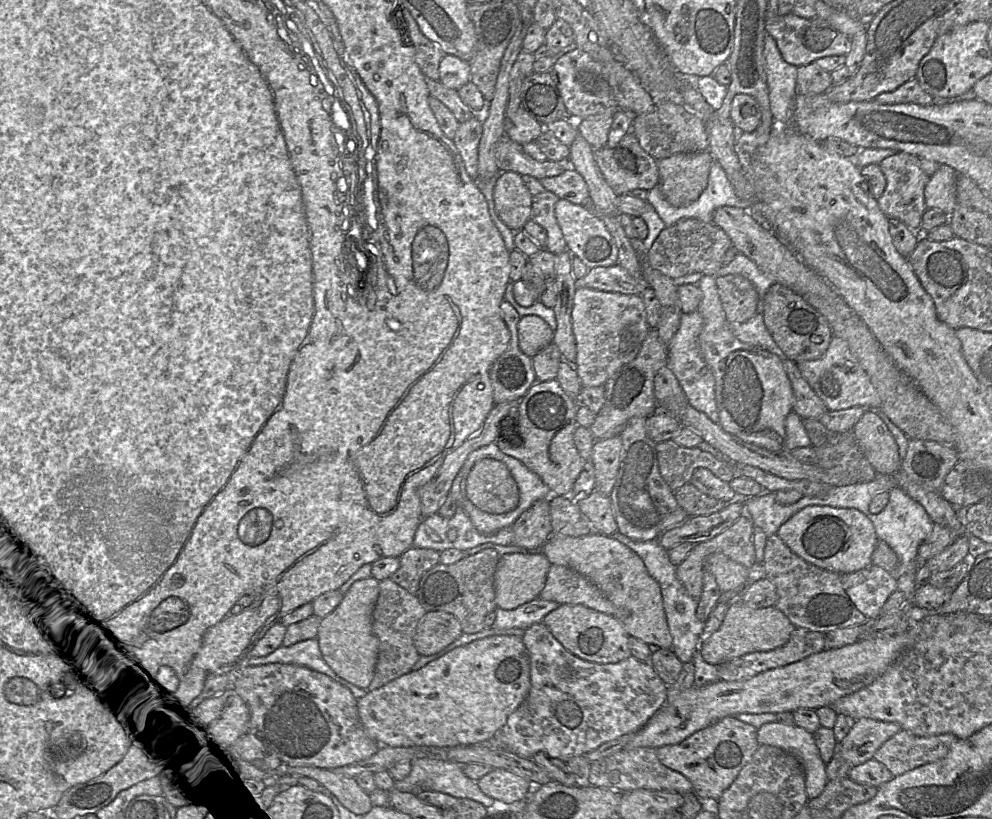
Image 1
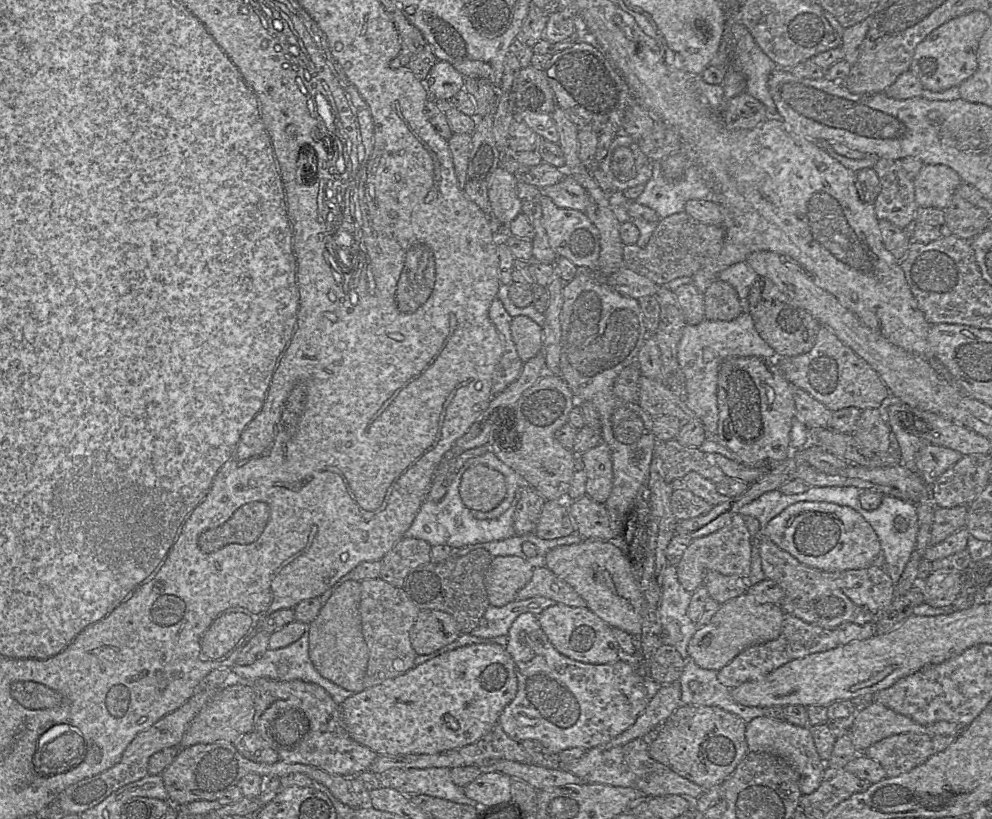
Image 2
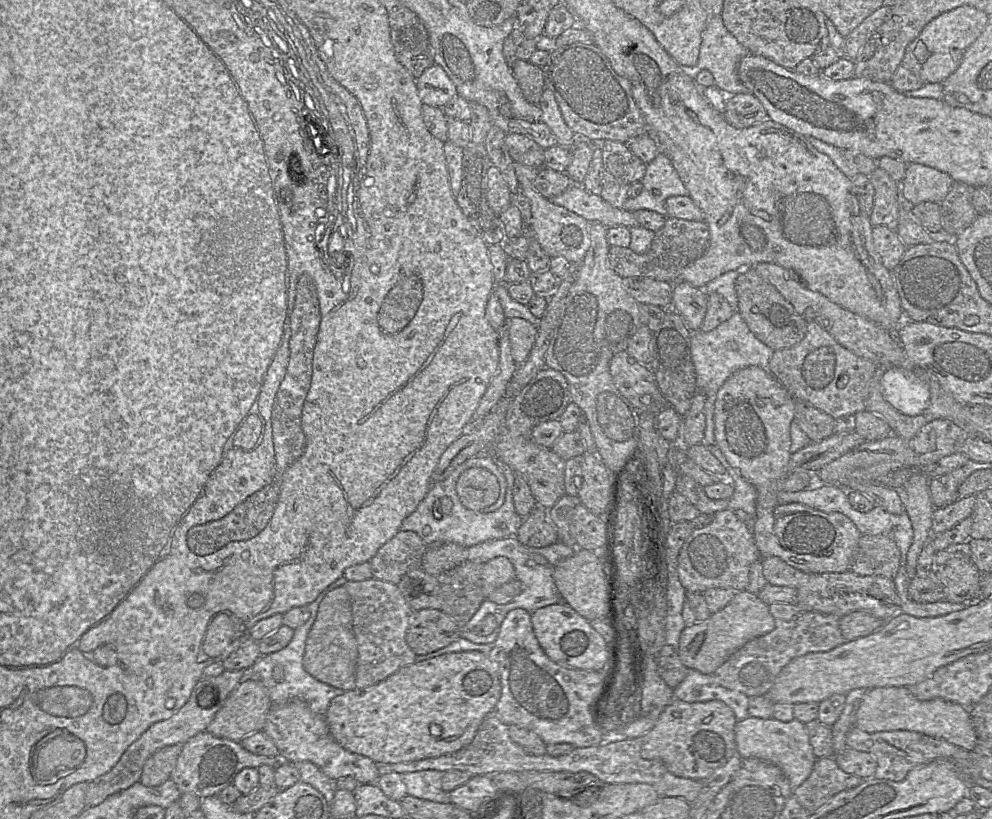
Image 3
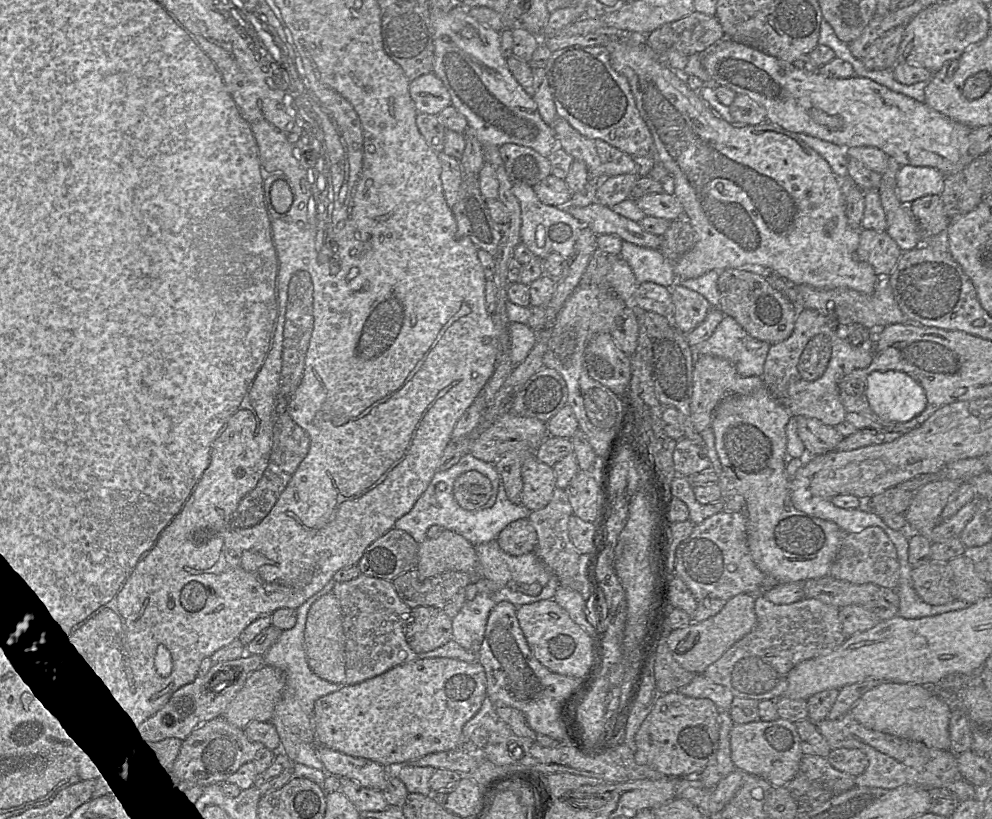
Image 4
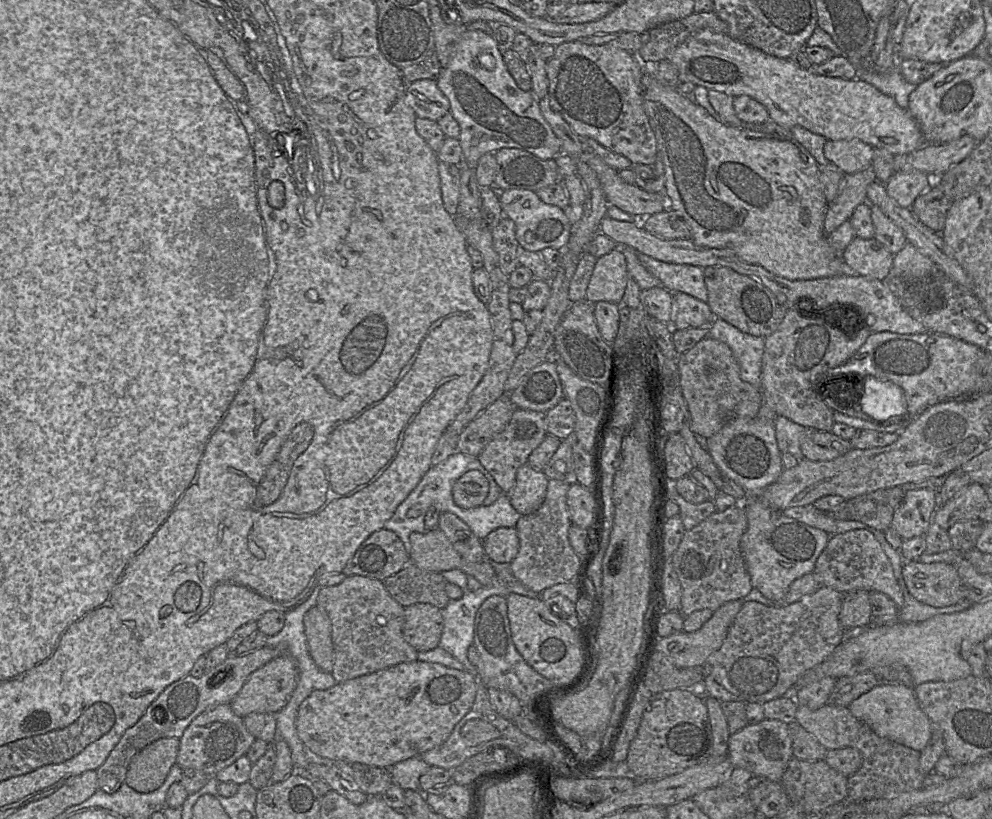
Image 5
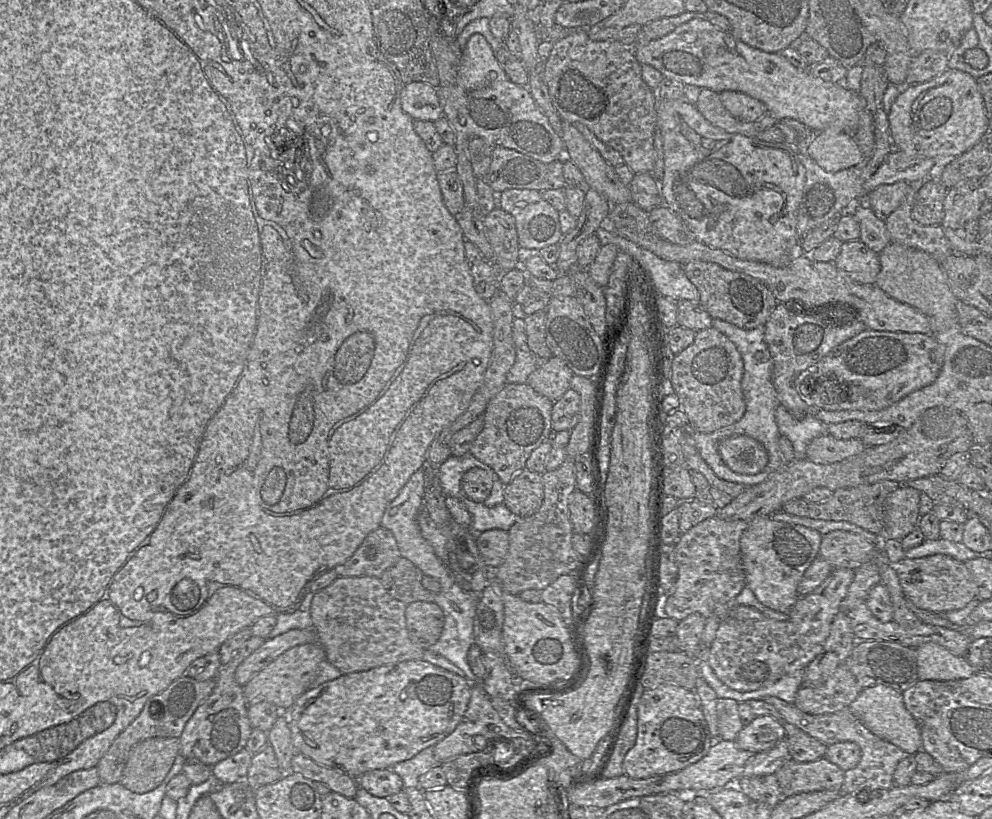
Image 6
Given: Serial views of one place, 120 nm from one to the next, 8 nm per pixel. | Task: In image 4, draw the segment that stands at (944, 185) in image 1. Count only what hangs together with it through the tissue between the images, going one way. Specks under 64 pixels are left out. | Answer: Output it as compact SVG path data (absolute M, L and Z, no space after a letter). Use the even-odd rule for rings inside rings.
M901 166L897 174L897 195L901 203L911 204L927 195L941 195L945 175L932 167Z

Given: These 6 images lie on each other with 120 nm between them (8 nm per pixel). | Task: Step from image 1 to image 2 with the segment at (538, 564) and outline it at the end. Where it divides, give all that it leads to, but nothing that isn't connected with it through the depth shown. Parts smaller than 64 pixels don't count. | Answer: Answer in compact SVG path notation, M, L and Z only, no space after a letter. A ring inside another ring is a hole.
M518 556L493 557L485 573L485 588L490 605L501 607L514 601L517 592L530 581L533 571L534 568Z

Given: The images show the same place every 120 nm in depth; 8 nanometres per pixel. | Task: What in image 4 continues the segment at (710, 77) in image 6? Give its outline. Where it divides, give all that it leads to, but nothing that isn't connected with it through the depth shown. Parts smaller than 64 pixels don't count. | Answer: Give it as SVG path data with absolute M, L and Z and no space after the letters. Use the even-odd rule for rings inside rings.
M725 37L703 52L703 66L716 86L727 87L737 95L749 96L765 108L767 121L790 132L805 133L844 148L876 147L901 166L932 167L944 175L961 171L975 159L969 154L969 134L973 129L950 119L924 102L892 91L869 78L854 75L837 79L825 77L819 72L808 73L792 63Z

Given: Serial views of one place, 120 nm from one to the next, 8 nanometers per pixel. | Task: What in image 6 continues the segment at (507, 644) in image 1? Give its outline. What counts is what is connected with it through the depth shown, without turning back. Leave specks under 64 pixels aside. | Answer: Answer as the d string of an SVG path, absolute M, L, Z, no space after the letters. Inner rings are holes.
M409 660L396 664L388 664L367 671L343 674L340 678L308 689L299 696L288 712L282 712L287 718L293 746L297 754L310 758L315 763L344 772L348 776L358 778L360 775L372 771L389 768L399 762L413 758L422 750L433 747L451 734L462 720L471 695L471 683L465 678L439 668L423 660Z

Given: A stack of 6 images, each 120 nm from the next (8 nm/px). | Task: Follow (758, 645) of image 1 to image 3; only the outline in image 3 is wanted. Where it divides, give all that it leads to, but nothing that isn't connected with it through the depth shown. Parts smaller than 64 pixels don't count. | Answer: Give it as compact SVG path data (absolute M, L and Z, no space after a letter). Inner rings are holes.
M739 591L721 610L712 613L703 622L685 627L679 638L677 654L685 667L703 674L713 674L734 652L753 638L769 633L775 628L775 620L757 594Z

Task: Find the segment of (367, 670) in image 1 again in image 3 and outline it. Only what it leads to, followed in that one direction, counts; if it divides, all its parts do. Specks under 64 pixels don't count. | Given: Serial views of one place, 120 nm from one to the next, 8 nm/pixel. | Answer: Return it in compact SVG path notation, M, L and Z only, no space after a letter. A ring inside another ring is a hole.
M342 585L329 591L319 604L315 621L307 635L303 667L318 681L343 691L350 691L356 688L357 658L358 650L352 626L350 597Z

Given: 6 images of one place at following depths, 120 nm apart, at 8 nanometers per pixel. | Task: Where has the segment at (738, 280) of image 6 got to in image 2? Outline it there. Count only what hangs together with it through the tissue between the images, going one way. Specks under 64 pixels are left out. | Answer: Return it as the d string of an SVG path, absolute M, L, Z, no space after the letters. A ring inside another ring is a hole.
M757 277L748 293L749 311L760 337L779 356L791 357L809 352L816 341L821 324L806 310L796 305L777 285Z

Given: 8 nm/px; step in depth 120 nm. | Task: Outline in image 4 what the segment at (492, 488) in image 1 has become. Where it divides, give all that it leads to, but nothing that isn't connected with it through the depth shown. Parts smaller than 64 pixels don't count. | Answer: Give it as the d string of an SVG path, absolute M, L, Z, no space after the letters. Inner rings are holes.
M476 470L461 474L454 482L454 497L465 510L477 510L489 500L492 494L490 479Z

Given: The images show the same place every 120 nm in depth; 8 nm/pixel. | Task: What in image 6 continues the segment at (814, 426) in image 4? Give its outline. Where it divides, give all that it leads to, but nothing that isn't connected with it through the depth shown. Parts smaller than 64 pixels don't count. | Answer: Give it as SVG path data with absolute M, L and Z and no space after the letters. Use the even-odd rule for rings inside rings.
M827 433L809 442L805 458L816 464L831 464L858 455L865 448L859 439L836 439Z

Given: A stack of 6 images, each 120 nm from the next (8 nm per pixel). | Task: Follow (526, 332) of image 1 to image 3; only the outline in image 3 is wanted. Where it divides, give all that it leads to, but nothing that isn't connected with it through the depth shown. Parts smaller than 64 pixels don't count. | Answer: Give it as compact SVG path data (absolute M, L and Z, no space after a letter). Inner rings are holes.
M522 318L506 320L511 353L517 365L523 364L535 343L538 329Z

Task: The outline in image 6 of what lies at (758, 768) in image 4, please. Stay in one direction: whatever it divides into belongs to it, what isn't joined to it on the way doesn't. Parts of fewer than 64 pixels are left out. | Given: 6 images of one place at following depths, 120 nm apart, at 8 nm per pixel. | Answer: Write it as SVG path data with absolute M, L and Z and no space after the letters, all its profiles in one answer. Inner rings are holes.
M756 716L738 733L735 743L751 754L768 751L785 738L783 722L771 716Z

